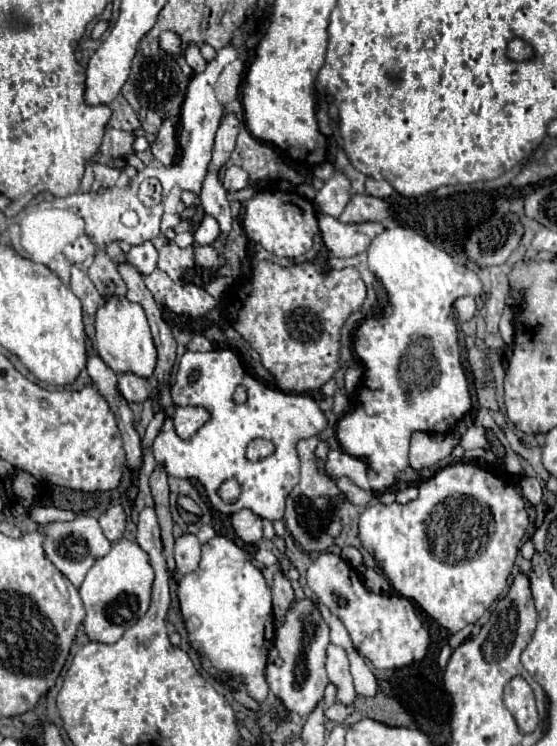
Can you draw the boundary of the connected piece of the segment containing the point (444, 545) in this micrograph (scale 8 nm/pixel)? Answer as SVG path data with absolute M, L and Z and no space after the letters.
M470 462L444 466L432 478L420 482L420 494L416 500L406 504L378 502L368 506L360 516L358 526L362 546L376 558L398 594L420 604L440 626L454 634L464 626L474 624L508 586L520 540L530 526L524 496L516 489L503 478L496 478L488 470Z

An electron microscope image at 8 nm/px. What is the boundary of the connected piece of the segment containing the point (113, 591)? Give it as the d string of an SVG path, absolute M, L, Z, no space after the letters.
M116 540L106 558L100 558L86 574L80 586L80 598L86 608L84 628L90 640L116 642L126 628L134 626L150 606L150 594L154 584L154 570L148 554L130 540Z

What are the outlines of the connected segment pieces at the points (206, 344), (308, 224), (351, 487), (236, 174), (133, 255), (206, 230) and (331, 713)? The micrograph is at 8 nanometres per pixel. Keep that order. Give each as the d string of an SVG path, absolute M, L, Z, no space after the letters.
M194 336L192 340L190 340L190 344L188 344L188 348L190 350L198 350L198 352L206 352L206 350L212 350L214 346L212 346L212 342L208 340L208 338L204 338L204 336Z
M258 192L244 206L242 234L278 258L298 258L312 248L318 234L314 204L296 192Z
M342 476L342 478L336 478L336 484L338 484L338 488L346 494L346 498L352 502L352 504L358 504L358 506L366 506L372 498L374 498L374 494L372 492L368 492L368 490L362 490L362 488L358 488L350 478L346 478L346 476Z
M230 166L228 170L226 170L226 176L224 176L224 188L228 190L228 192L238 192L238 190L242 190L242 188L250 188L252 186L252 182L250 182L250 176L248 176L248 172L244 172L242 168L238 168L238 166Z
M148 240L148 242L142 242L138 246L132 246L130 252L126 254L126 260L144 276L144 274L150 274L156 268L158 252L156 252L154 244Z
M206 214L200 228L194 232L194 244L202 244L202 246L204 244L214 244L218 234L220 234L220 226L218 226L216 218Z
M336 702L334 706L330 706L330 710L326 710L326 718L328 720L336 720L336 722L344 722L352 712L354 712L352 704L344 706L342 702Z

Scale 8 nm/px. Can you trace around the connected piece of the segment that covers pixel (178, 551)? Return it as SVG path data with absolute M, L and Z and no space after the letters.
M182 534L174 546L174 558L178 566L178 576L190 574L200 564L200 542L194 534Z

